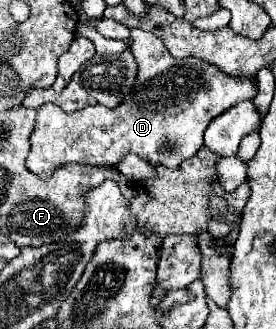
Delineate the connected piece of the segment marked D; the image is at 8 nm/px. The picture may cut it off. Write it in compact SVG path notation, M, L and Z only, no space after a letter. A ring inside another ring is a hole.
M132 30L132 44L130 50L136 58L138 64L138 74L136 82L130 88L128 96L122 100L120 106L116 108L106 108L106 106L88 106L82 108L74 114L62 112L62 108L54 104L44 104L38 114L36 114L36 126L34 132L30 134L30 154L26 158L26 168L36 174L38 178L46 180L52 176L52 172L68 162L78 162L78 164L104 164L104 166L116 166L122 156L128 152L140 156L142 160L150 164L162 164L166 168L178 168L182 160L192 158L200 146L202 146L202 136L206 126L210 124L212 118L218 114L226 112L228 108L236 106L238 102L252 100L256 96L256 84L250 80L232 80L232 76L226 76L218 72L212 64L206 64L198 58L172 58L158 40L158 36L144 32L144 30Z

